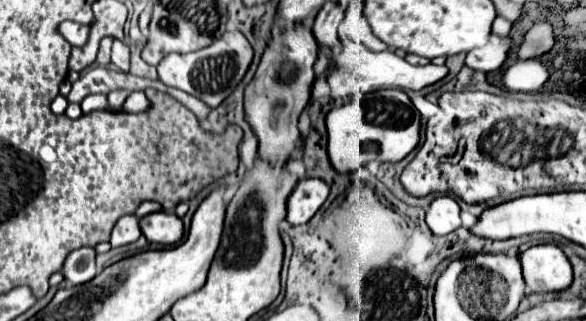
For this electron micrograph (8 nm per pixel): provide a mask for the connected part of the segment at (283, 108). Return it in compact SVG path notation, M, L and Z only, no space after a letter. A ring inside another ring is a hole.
M295 28L295 32L287 32L287 36L275 34L267 44L255 78L245 88L245 118L259 138L261 160L271 166L287 164L297 150L301 136L297 120L311 98L315 60L317 44L309 28Z

